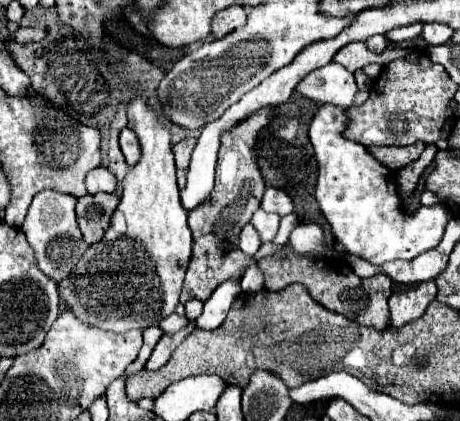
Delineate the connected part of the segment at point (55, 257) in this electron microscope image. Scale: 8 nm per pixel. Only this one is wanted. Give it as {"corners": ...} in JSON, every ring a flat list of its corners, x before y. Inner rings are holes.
{"corners":[[42,190,34,196,30,210,20,226,30,246,36,252,38,268,42,268,42,272,54,278,56,282,60,282,62,278,66,278,66,274,70,274,72,266,84,256,84,250,86,250,86,244,82,242,82,236,80,236,82,232,78,230,78,224,76,224,74,206,76,206,76,198,72,194,64,194,58,190]]}

